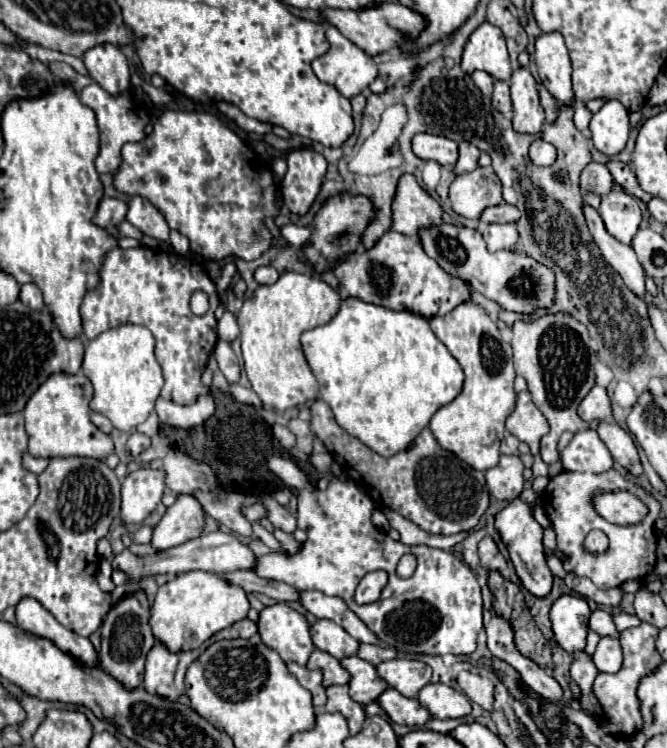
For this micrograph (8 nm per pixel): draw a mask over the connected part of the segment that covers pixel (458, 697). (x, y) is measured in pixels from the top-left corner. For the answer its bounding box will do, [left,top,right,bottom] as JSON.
[418,683,472,719]

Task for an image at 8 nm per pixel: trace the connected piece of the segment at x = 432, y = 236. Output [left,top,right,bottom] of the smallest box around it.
[420,223,556,315]

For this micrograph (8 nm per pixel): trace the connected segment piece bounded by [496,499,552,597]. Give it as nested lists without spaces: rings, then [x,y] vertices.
[[[514,499],[508,507],[504,507],[498,515],[496,515],[496,529],[500,531],[500,537],[510,553],[510,559],[514,563],[516,575],[522,585],[536,597],[546,597],[552,589],[552,571],[546,565],[546,557],[544,557],[544,545],[542,545],[542,527],[536,523],[536,519],[532,517],[532,511],[526,503],[522,503],[520,499]]]

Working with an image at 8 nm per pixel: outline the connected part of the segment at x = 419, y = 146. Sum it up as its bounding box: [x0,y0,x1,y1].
[412,133,458,165]

